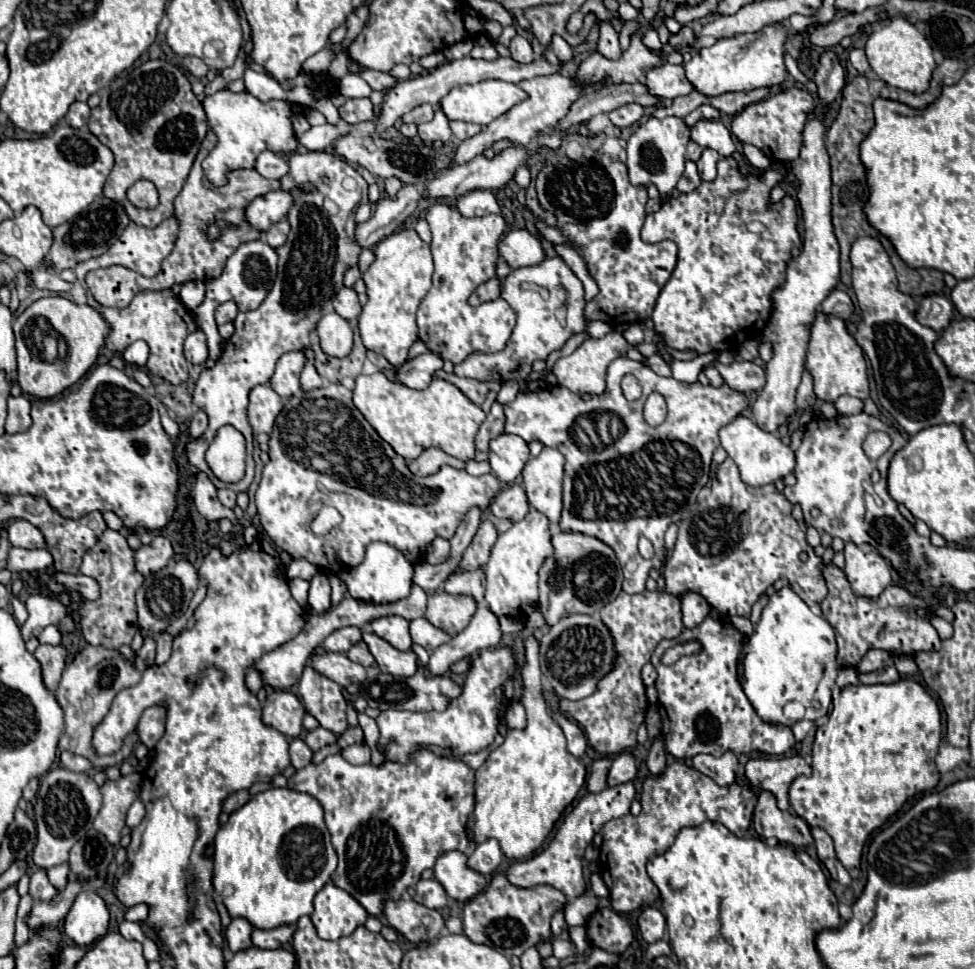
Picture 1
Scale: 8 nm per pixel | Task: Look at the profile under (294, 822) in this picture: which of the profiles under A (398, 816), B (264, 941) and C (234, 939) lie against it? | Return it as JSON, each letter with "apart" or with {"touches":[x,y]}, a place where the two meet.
{"A":{"touches":[324,823]},"B":{"touches":[273,928]},"C":{"touches":[246,919]}}

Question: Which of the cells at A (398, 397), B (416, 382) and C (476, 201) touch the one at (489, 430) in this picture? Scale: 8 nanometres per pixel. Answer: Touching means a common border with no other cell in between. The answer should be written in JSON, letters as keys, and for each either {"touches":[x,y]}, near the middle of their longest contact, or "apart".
{"A":{"touches":[477,431]},"B":"apart","C":"apart"}

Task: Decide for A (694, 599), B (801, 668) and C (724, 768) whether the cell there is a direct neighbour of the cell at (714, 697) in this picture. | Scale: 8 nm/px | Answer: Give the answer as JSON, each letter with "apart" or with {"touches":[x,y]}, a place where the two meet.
{"A":{"touches":[698,624]},"B":{"touches":[753,706]},"C":{"touches":[715,756]}}

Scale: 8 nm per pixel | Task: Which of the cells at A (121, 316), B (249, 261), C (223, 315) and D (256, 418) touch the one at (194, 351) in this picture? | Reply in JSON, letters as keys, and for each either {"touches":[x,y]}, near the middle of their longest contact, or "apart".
{"A":{"touches":[182,347]},"B":{"touches":[205,340]},"C":"apart","D":"apart"}

